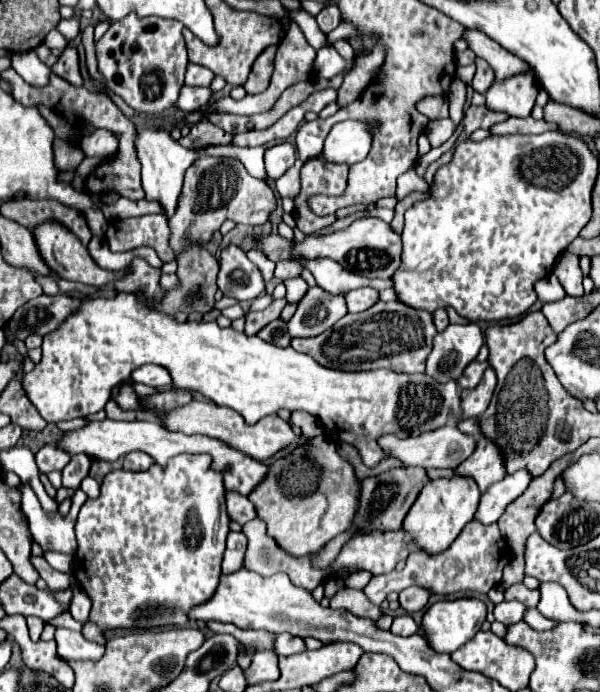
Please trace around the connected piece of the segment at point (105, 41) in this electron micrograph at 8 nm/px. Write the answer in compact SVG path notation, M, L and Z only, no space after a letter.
M130 14L112 22L108 32L96 42L98 68L104 74L106 84L136 112L162 114L178 100L188 66L182 28L184 26L178 20L158 16L138 18L136 14Z

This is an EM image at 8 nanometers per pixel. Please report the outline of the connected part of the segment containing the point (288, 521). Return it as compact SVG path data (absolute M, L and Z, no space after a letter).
M316 436L292 454L270 464L264 480L248 494L258 518L268 524L270 536L292 556L322 550L332 538L346 532L358 512L360 480L348 460L336 452L336 442Z

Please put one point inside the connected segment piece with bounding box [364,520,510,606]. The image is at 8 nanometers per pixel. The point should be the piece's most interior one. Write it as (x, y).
(475, 562)

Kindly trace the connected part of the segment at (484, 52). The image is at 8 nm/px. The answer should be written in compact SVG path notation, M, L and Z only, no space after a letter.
M466 30L466 36L464 38L468 40L470 48L494 68L496 80L506 80L510 76L530 72L528 62L518 60L518 56L506 52L498 42L490 40L486 34L474 32L474 30Z

